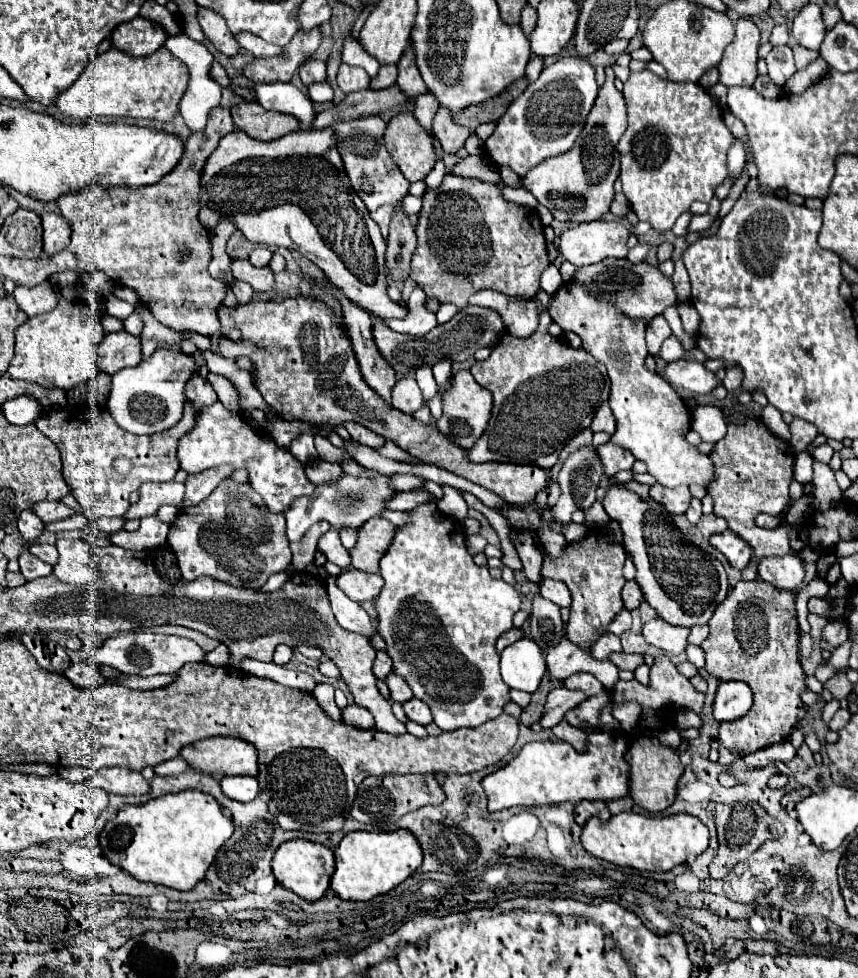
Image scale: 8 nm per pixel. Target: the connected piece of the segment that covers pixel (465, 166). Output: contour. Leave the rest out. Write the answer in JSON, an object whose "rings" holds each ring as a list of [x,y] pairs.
{"rings":[[[467,156],[465,160],[459,160],[453,166],[453,174],[457,176],[469,176],[469,178],[479,178],[483,182],[501,182],[499,170],[489,164],[485,156]]]}

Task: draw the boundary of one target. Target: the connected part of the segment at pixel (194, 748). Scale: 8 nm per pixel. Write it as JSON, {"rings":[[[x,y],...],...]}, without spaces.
{"rings":[[[215,736],[185,746],[179,756],[197,772],[221,774],[221,776],[255,776],[257,774],[257,750],[253,744]]]}

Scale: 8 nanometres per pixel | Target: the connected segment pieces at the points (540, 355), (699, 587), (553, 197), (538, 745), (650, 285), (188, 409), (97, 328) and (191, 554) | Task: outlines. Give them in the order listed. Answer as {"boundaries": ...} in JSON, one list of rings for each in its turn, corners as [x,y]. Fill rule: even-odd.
{"boundaries":[[[[539,290],[537,292],[537,300],[541,300],[541,306],[543,306],[543,310],[541,310],[541,320],[539,320],[539,328],[535,330],[535,334],[531,336],[531,338],[513,338],[513,336],[505,336],[493,350],[491,350],[491,356],[487,358],[487,360],[483,360],[483,362],[475,362],[473,366],[471,366],[471,374],[473,374],[473,378],[481,384],[481,386],[485,386],[487,390],[491,390],[491,394],[493,394],[493,416],[491,416],[491,420],[489,420],[489,426],[487,426],[487,430],[485,430],[485,434],[479,438],[479,442],[477,442],[477,446],[473,446],[469,452],[465,452],[465,456],[467,456],[467,460],[469,462],[475,462],[475,464],[485,464],[485,462],[511,462],[511,464],[535,464],[535,466],[541,466],[541,468],[545,468],[545,470],[549,470],[551,466],[555,466],[557,464],[557,456],[559,456],[559,452],[563,450],[563,446],[577,434],[577,432],[581,432],[583,428],[589,428],[589,424],[591,424],[591,420],[593,420],[593,414],[595,414],[595,410],[603,404],[603,402],[607,402],[607,398],[609,398],[609,390],[607,390],[607,386],[605,386],[605,368],[603,366],[599,366],[599,362],[589,354],[589,352],[585,352],[585,350],[575,350],[575,348],[571,348],[571,346],[567,346],[567,344],[563,344],[563,342],[559,342],[559,340],[555,340],[549,332],[547,332],[547,326],[549,326],[549,322],[551,322],[551,318],[549,318],[549,310],[547,310],[547,306],[549,306],[549,300],[551,300],[551,296],[549,294],[545,294],[543,290]]],[[[613,478],[603,506],[605,512],[621,524],[623,546],[637,566],[635,580],[639,582],[645,600],[657,610],[657,614],[673,626],[691,628],[707,624],[713,610],[725,600],[729,590],[723,564],[691,542],[685,542],[685,536],[675,528],[675,524],[671,524],[671,516],[661,504],[651,498],[643,504],[637,494],[625,490],[623,484]]],[[[611,84],[599,88],[597,100],[581,132],[581,142],[573,146],[567,154],[545,158],[523,178],[523,186],[543,204],[555,220],[561,222],[593,222],[601,220],[609,212],[613,202],[613,182],[619,176],[619,152],[617,142],[627,128],[627,114],[623,94]]],[[[597,730],[591,736],[591,746],[587,752],[577,754],[567,742],[529,742],[521,748],[509,764],[497,768],[481,780],[487,796],[487,810],[497,812],[513,806],[543,806],[561,802],[581,802],[581,800],[615,800],[629,792],[627,784],[627,762],[623,754],[629,748],[629,738],[625,732],[605,732]]],[[[607,258],[599,264],[577,268],[571,282],[585,286],[595,300],[617,306],[627,318],[635,322],[651,322],[667,306],[677,304],[677,296],[671,280],[665,278],[657,266],[651,266],[647,262],[633,264],[627,258]]],[[[185,400],[185,410],[181,420],[163,432],[151,436],[135,436],[117,426],[113,416],[107,410],[69,410],[61,408],[53,416],[41,416],[35,426],[53,440],[63,458],[63,476],[71,488],[71,494],[81,504],[83,512],[89,518],[99,516],[123,516],[129,510],[129,496],[143,482],[167,482],[173,480],[179,470],[177,462],[177,440],[181,434],[189,432],[195,422],[195,410],[189,400]],[[81,432],[81,434],[79,434]],[[85,436],[85,438],[83,438]],[[117,458],[125,458],[131,468],[127,474],[119,474],[113,468]]],[[[85,284],[57,288],[57,306],[49,314],[29,318],[15,334],[15,358],[9,366],[9,376],[39,384],[43,388],[71,390],[89,382],[97,374],[95,350],[105,336],[101,326],[101,312],[97,310],[97,296]]],[[[225,478],[211,496],[207,496],[197,506],[181,508],[175,522],[171,524],[169,546],[177,556],[177,564],[181,568],[181,576],[187,582],[197,580],[199,576],[211,576],[219,582],[225,582],[235,588],[251,588],[259,590],[269,576],[285,570],[291,564],[291,548],[285,536],[285,514],[273,514],[261,502],[259,494],[249,490],[249,484],[235,484]]]]}

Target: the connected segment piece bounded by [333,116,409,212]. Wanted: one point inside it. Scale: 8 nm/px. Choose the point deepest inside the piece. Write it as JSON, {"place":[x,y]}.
{"place":[373,175]}

